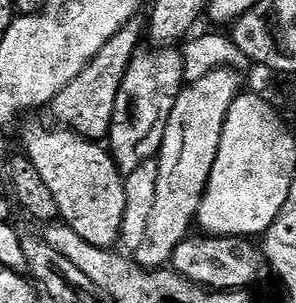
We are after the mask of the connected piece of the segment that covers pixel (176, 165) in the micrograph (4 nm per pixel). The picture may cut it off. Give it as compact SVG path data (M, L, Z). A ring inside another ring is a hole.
M235 69L213 70L197 82L189 82L181 90L174 104L174 112L170 112L170 124L166 124L168 133L158 155L158 184L152 206L146 211L146 221L142 233L135 243L134 261L146 270L159 270L167 267L172 261L175 249L189 237L188 229L196 222L196 213L204 195L204 189L210 176L210 168L214 168L214 156L218 156L218 140L222 140L222 124L226 124L226 112L230 112L230 104L234 104L237 94L241 93L240 78Z

